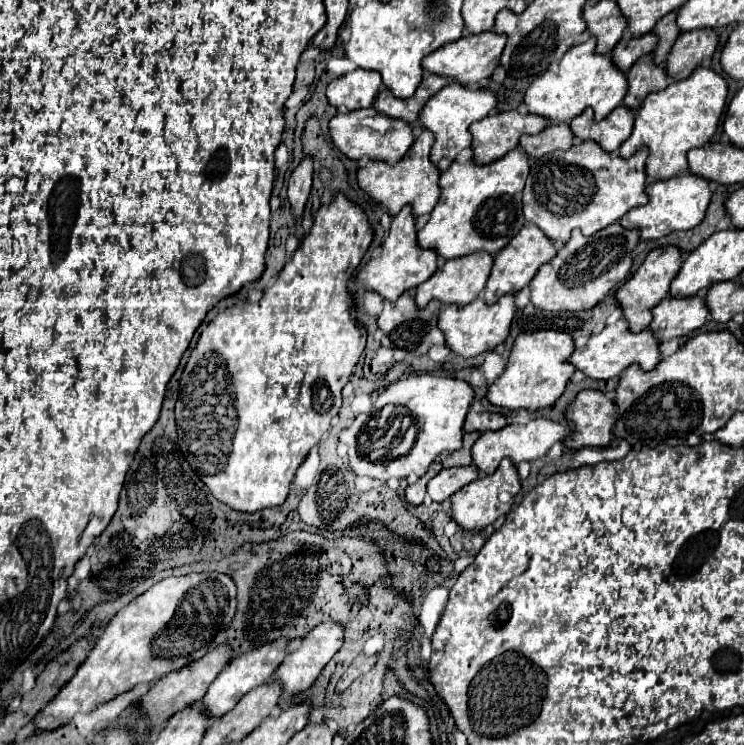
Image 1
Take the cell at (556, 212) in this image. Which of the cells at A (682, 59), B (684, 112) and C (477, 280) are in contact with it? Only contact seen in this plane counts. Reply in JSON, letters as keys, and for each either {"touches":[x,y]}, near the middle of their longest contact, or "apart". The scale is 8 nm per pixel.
{"A":"apart","B":{"touches":[636,153]},"C":"apart"}

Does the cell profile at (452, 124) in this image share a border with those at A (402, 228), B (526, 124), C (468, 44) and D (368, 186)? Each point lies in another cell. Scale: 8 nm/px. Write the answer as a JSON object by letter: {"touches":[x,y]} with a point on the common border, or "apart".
{"A":"apart","B":{"touches":[472,123]},"C":{"touches":[458,83]},"D":{"touches":[431,146]}}

